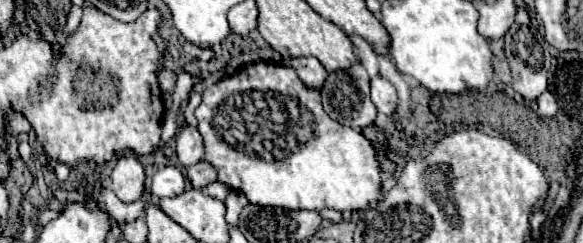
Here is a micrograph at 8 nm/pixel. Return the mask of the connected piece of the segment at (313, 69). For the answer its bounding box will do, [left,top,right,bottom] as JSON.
[280,56,328,88]

